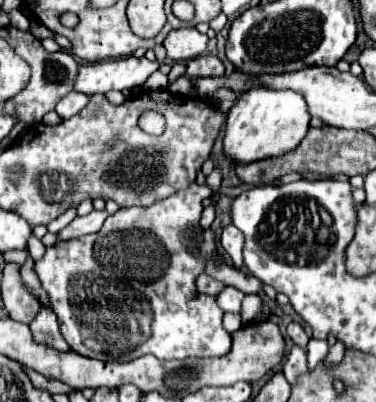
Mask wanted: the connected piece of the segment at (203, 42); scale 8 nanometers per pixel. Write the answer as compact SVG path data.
M177 29L165 37L163 47L167 49L169 59L187 61L207 51L207 35L199 33L197 29Z

